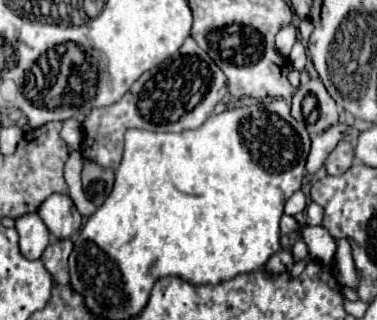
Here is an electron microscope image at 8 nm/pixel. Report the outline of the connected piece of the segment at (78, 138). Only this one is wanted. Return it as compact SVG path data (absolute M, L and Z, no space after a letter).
M76 119L64 121L64 127L62 127L62 139L68 143L68 147L80 149L80 143L82 143L82 125L80 125Z

